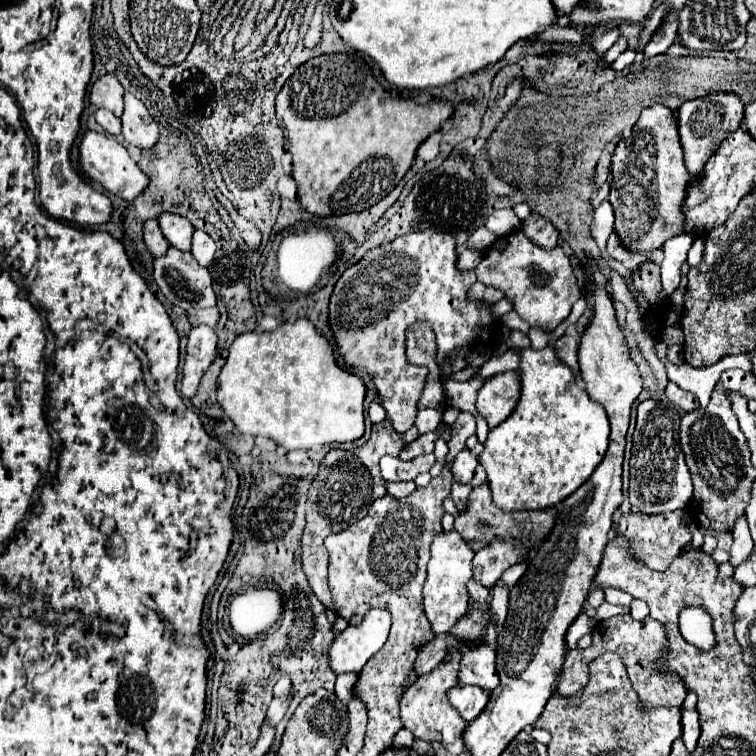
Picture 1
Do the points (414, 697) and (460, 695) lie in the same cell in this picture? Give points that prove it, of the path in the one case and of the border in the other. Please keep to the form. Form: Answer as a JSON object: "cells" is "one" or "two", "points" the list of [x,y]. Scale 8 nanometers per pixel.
{"cells":"two","points":[[458,685],[454,688],[451,688],[447,692],[448,701],[457,709],[457,712],[459,712],[459,714],[468,723]]}

